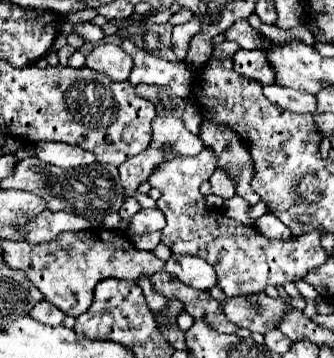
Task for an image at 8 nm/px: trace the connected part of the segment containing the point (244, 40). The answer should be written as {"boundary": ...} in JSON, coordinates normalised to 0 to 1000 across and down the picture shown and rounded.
{"boundary":[[[707,56],[707,67],[695,67],[677,89],[665,89],[665,101],[677,112],[719,123],[737,140],[784,140],[790,134],[790,123],[778,123],[778,112],[766,106],[766,84],[743,67],[743,56]]]}

